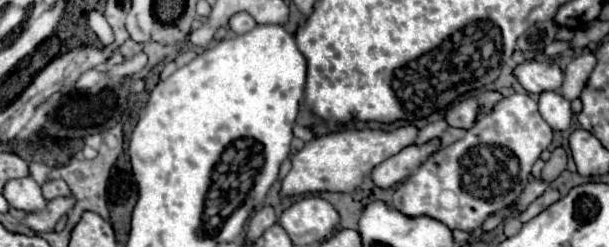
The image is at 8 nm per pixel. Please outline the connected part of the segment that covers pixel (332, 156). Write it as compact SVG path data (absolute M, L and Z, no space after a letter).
M400 127L396 131L374 131L374 129L344 129L338 133L330 133L324 137L316 137L308 141L294 157L292 169L282 179L280 197L294 197L304 193L316 191L338 191L338 193L352 193L362 179L390 155L396 155L404 147L416 141L418 129L416 127Z

